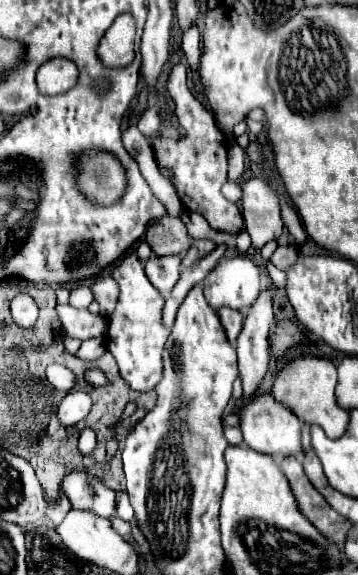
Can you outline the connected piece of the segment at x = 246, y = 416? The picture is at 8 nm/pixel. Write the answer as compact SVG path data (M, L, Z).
M261 394L257 398L253 398L241 412L241 432L245 438L245 444L251 446L253 450L273 456L273 458L287 458L287 456L299 456L303 452L301 448L301 422L299 418L293 416L293 412L289 412L283 404L277 404L277 400L273 400L273 396L269 394Z

